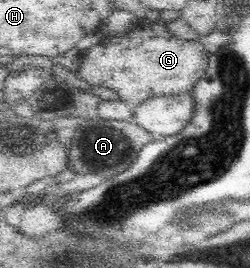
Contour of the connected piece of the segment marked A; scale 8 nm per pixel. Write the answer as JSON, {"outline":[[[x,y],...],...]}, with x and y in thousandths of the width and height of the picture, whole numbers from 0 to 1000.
{"outline":[[[392,437],[320,448],[280,519],[280,537],[268,541],[264,619],[288,631],[300,649],[384,646],[388,653],[436,660],[436,653],[468,646],[460,631],[476,631],[476,623],[500,631],[500,623],[524,616],[532,597],[548,593],[556,556],[624,515],[536,451],[524,459],[416,448]]]}

